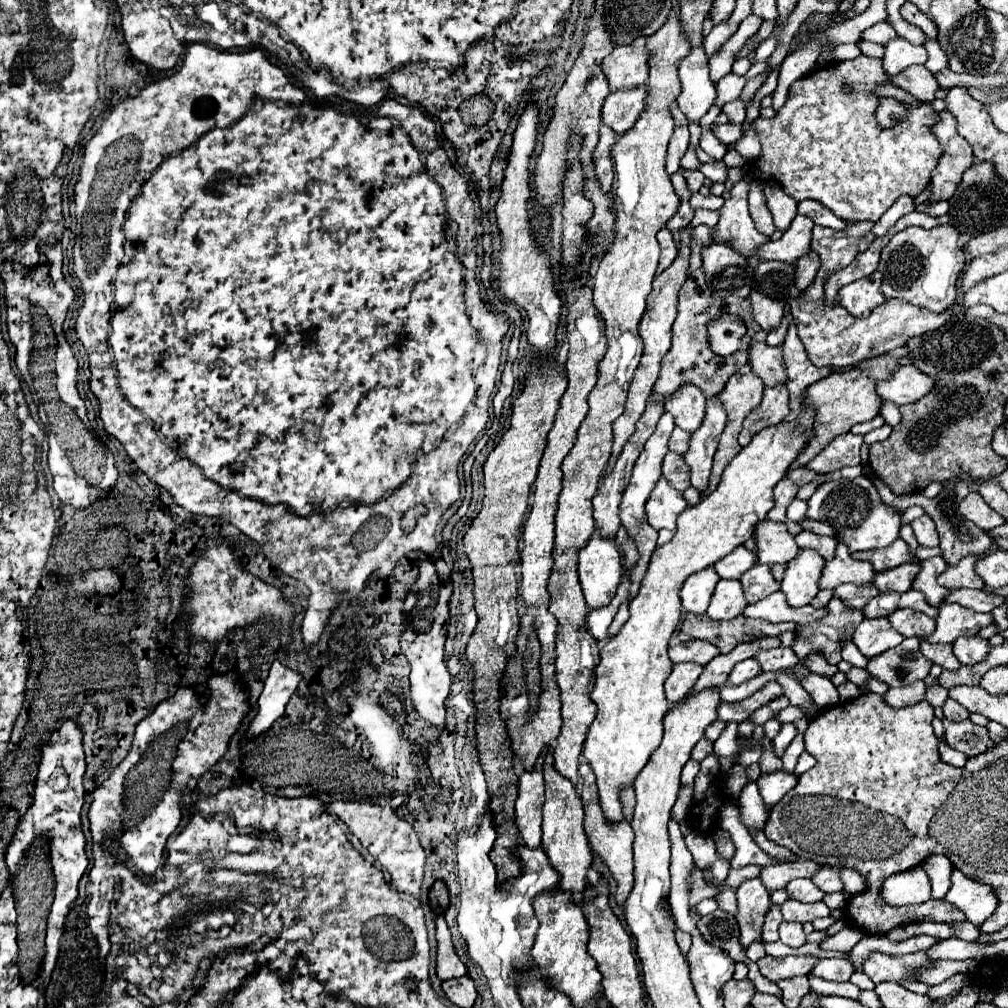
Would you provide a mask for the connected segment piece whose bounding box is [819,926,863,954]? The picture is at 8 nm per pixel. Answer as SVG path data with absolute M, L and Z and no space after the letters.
M845 926L841 932L837 932L835 936L829 936L827 940L819 942L819 946L823 950L835 950L835 952L843 952L847 954L857 942L859 938L863 938L863 932L855 926Z

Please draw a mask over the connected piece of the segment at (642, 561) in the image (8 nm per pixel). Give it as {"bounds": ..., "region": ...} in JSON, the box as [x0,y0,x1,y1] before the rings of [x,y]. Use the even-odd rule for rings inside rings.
{"bounds":[607,414,675,638],"region":[[[663,414],[661,420],[659,420],[659,424],[657,424],[657,428],[655,428],[655,432],[653,432],[651,438],[647,440],[647,444],[645,444],[641,456],[639,456],[637,462],[635,462],[633,480],[629,482],[629,486],[627,486],[625,492],[623,492],[619,518],[621,518],[621,526],[627,526],[627,530],[631,530],[631,538],[635,538],[635,546],[639,546],[639,562],[635,564],[635,570],[631,570],[631,594],[627,596],[627,602],[623,602],[623,606],[619,606],[619,610],[617,610],[617,614],[615,614],[615,620],[611,622],[609,632],[607,632],[609,638],[615,636],[615,634],[621,630],[623,622],[627,622],[627,618],[629,618],[629,614],[627,614],[627,604],[631,602],[631,598],[635,596],[635,592],[639,592],[641,580],[643,580],[643,576],[645,576],[645,572],[647,572],[647,566],[649,566],[649,558],[651,558],[651,554],[653,554],[653,550],[655,550],[657,530],[647,522],[647,516],[645,516],[645,502],[647,502],[647,498],[651,496],[651,490],[655,488],[655,482],[661,478],[661,462],[663,462],[663,458],[665,458],[665,454],[667,454],[667,442],[669,442],[669,436],[671,436],[673,428],[675,428],[673,416],[671,416],[671,414]]]}

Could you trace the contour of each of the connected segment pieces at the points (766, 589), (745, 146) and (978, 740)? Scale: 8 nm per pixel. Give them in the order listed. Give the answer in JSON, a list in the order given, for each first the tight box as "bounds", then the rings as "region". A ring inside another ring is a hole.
[{"bounds":[741,564,779,602],"region":[[[755,564],[751,570],[747,570],[741,578],[743,590],[745,590],[745,598],[747,602],[759,602],[763,600],[767,594],[773,594],[779,590],[779,582],[773,578],[771,568],[767,564]]]},{"bounds":[735,128,761,160],"region":[[[749,128],[747,134],[745,134],[745,138],[741,138],[741,140],[735,144],[735,150],[739,150],[745,160],[755,160],[755,158],[761,154],[761,142],[759,142],[759,138],[755,136],[753,128]]]},{"bounds":[943,720,991,758],"region":[[[943,720],[945,724],[945,738],[947,744],[959,752],[963,752],[967,758],[983,754],[987,748],[991,748],[991,740],[985,728],[975,726],[971,720],[965,722],[951,722]]]}]

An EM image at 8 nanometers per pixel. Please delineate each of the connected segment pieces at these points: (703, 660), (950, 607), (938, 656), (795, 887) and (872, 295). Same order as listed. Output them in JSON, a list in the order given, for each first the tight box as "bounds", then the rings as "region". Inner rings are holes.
[{"bounds":[669,640,719,664],"region":[[[691,640],[681,642],[669,648],[669,658],[673,664],[677,662],[697,662],[697,664],[709,664],[719,654],[719,648],[705,640]]]},{"bounds":[929,602,993,642],"region":[[[943,602],[939,606],[937,630],[929,636],[933,642],[955,642],[959,636],[975,636],[981,628],[993,624],[991,614],[967,610],[959,604]]]},{"bounds":[921,640,961,670],"region":[[[927,640],[921,642],[921,652],[925,658],[929,658],[933,664],[943,666],[945,670],[957,670],[961,664],[953,656],[953,646],[951,644],[931,644]]]},{"bounds":[787,880,825,902],"region":[[[791,880],[787,886],[787,894],[799,902],[819,902],[823,900],[825,892],[821,892],[815,884],[805,884],[807,880]]]},{"bounds":[837,272,885,318],"region":[[[873,272],[871,276],[863,280],[855,280],[847,286],[843,286],[837,294],[839,304],[849,310],[855,318],[867,318],[877,306],[885,302],[885,296],[879,290],[881,286],[881,274]]]}]

